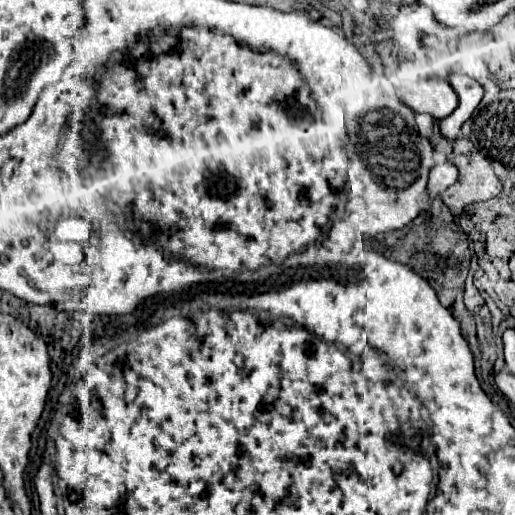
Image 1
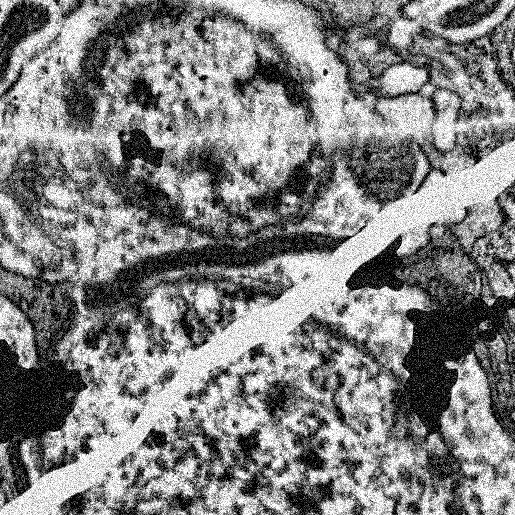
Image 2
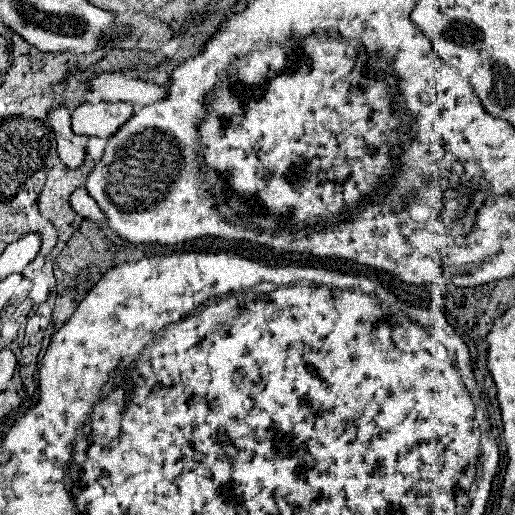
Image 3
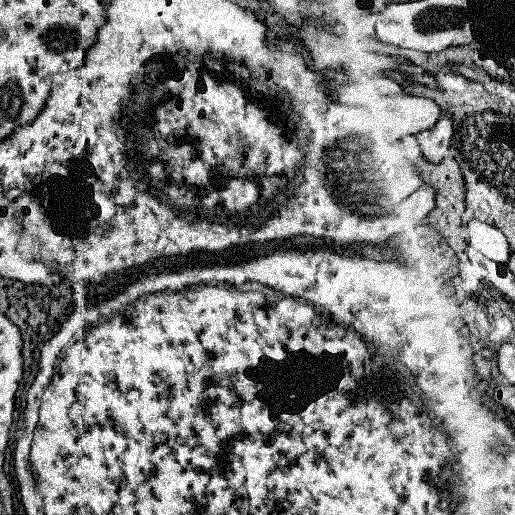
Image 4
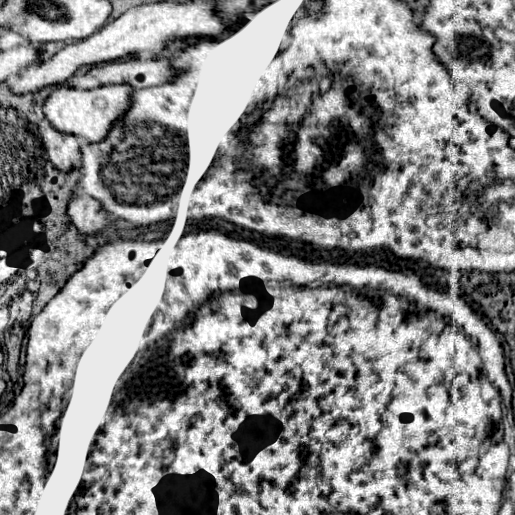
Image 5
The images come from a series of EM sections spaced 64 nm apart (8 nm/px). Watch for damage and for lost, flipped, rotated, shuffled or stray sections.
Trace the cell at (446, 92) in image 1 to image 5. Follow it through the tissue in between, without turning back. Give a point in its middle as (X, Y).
(86, 114)

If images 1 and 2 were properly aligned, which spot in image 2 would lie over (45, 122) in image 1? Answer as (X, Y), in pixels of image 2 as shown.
(30, 88)

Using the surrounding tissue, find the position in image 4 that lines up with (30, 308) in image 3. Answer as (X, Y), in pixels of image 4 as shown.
(482, 302)

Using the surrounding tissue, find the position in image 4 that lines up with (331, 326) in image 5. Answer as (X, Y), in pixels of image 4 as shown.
(202, 324)

